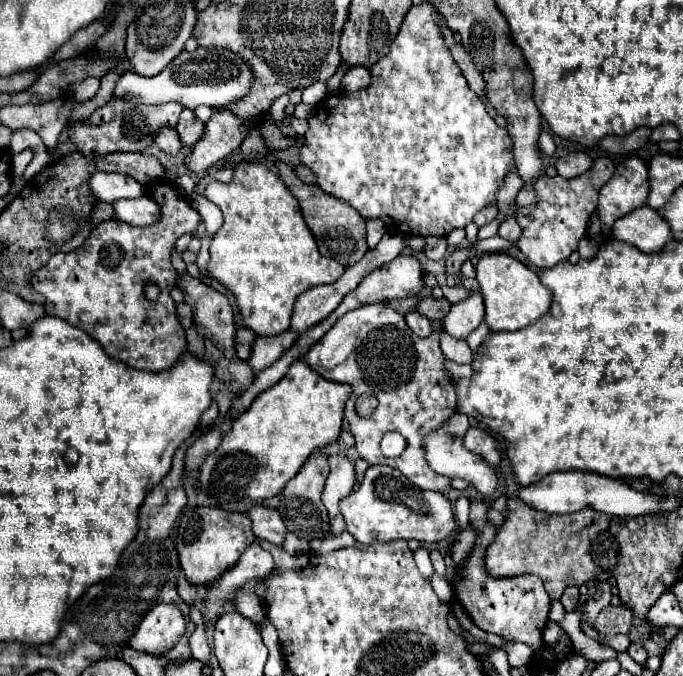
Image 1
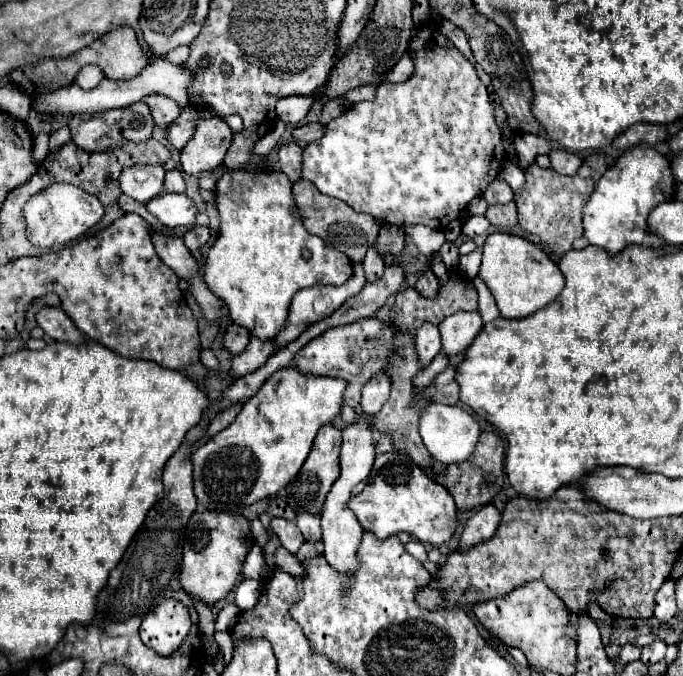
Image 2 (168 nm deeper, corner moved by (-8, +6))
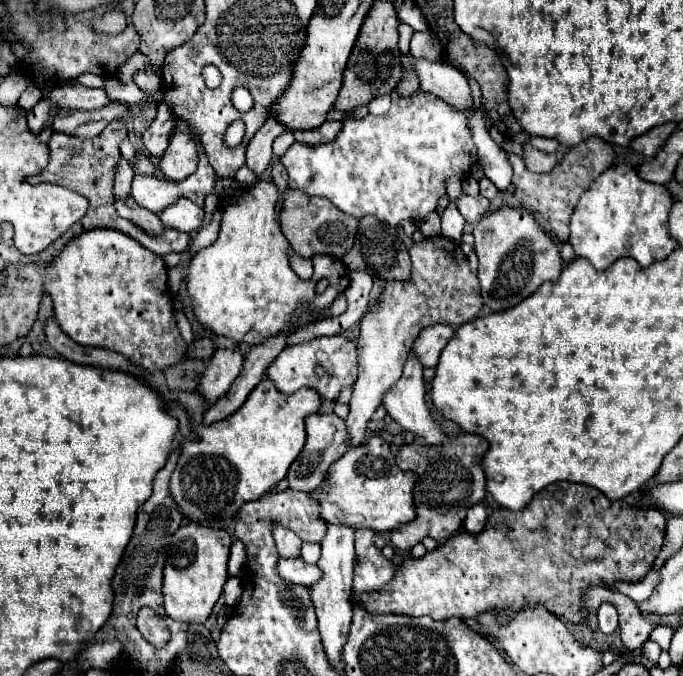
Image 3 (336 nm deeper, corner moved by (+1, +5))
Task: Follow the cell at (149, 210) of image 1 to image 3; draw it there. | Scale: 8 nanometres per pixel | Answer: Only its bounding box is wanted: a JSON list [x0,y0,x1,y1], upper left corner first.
[158,197,204,233]

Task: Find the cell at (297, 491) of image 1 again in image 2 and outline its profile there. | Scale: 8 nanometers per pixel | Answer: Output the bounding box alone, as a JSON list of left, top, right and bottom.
[285,424,341,514]

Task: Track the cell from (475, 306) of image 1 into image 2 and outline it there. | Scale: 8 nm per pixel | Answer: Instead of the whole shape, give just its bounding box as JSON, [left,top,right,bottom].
[439,312,483,356]

